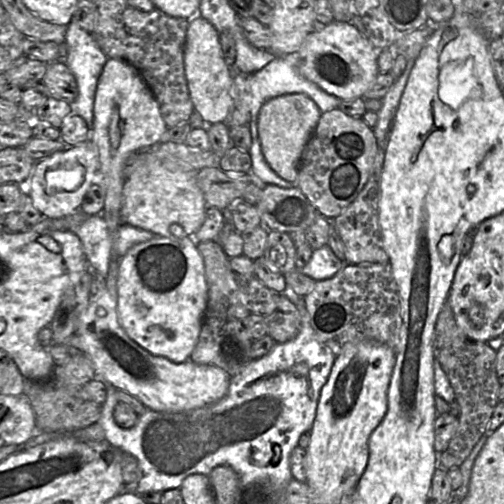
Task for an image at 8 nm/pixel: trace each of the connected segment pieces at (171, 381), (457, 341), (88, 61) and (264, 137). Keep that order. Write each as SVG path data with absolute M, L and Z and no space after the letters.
M115 253L109 263L106 287L92 296L81 313L75 334L84 355L91 361L97 376L104 383L137 397L147 409L164 413L183 413L222 399L228 391L230 375L214 365L202 365L190 359L175 363L149 353L133 341L122 328L117 313L117 281L119 256Z
M446 303L440 311L436 322L433 340L433 353L434 358L440 362L442 369L446 373L455 393L455 401L460 407L458 429L453 438L450 440L447 449L441 454L437 454L438 467L448 471L451 468L460 467L470 455L476 443L487 431L488 423L492 417L495 407L499 402L498 393L501 384L498 380L496 372L497 352L487 343L476 341L467 337L458 327L452 309L449 304Z
M71 20L67 26L63 62L76 79L78 96L72 103L73 109L85 120L89 138L93 130L97 84L107 59L94 36Z
M285 94L264 103L258 117L258 134L262 154L271 169L296 185L303 150L315 130L322 112L305 94Z

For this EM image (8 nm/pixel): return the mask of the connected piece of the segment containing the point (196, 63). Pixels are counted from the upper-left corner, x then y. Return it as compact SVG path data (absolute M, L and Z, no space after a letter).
M200 15L189 20L184 46L184 69L189 95L204 124L226 123L232 110L231 88L234 73L223 58L219 33Z

